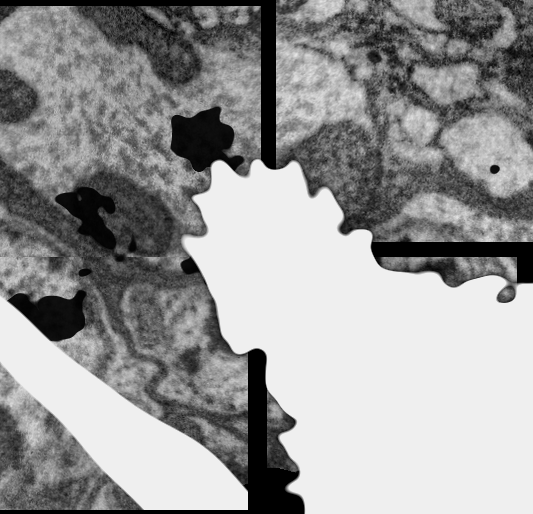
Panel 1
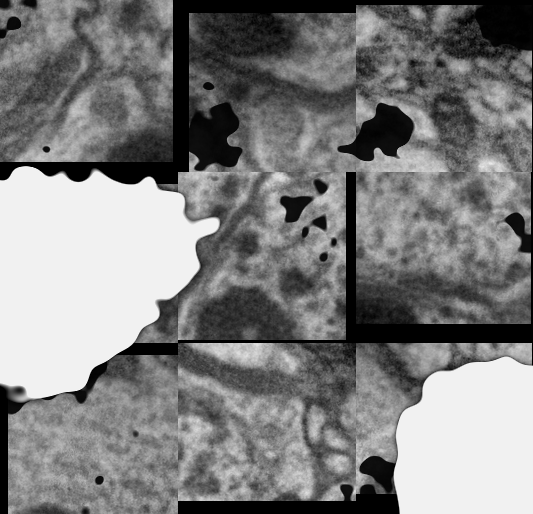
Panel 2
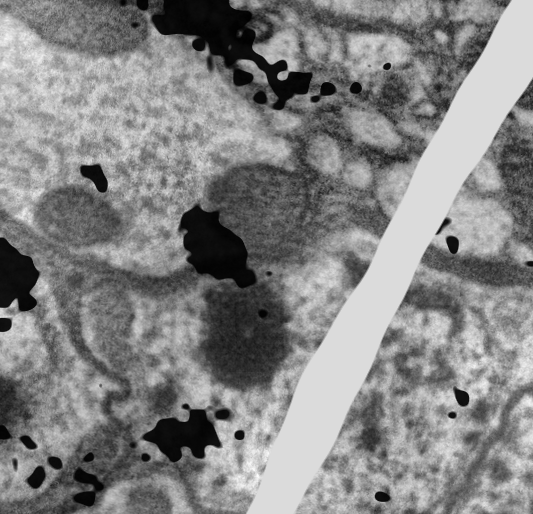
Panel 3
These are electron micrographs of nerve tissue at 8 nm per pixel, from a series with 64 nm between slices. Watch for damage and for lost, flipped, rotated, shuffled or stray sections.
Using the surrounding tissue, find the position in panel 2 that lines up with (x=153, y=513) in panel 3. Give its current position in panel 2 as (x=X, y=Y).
(x=110, y=123)

